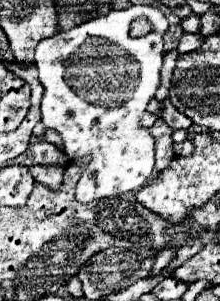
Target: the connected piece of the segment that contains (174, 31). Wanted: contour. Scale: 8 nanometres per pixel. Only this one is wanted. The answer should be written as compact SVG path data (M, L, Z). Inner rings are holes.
M171 24L169 30L163 34L163 40L165 40L165 50L171 50L171 48L177 48L179 40L183 36L183 28L179 24Z

